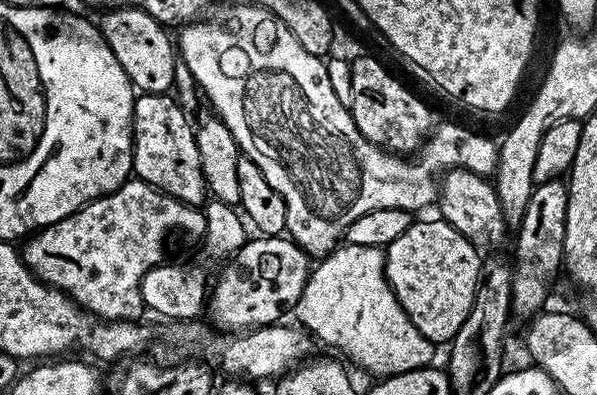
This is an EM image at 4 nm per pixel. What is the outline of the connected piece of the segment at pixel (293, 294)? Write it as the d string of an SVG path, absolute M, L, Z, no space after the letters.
M253 236L232 254L220 278L215 278L206 301L206 315L220 329L251 331L264 325L274 325L293 312L308 282L309 254L291 237Z

